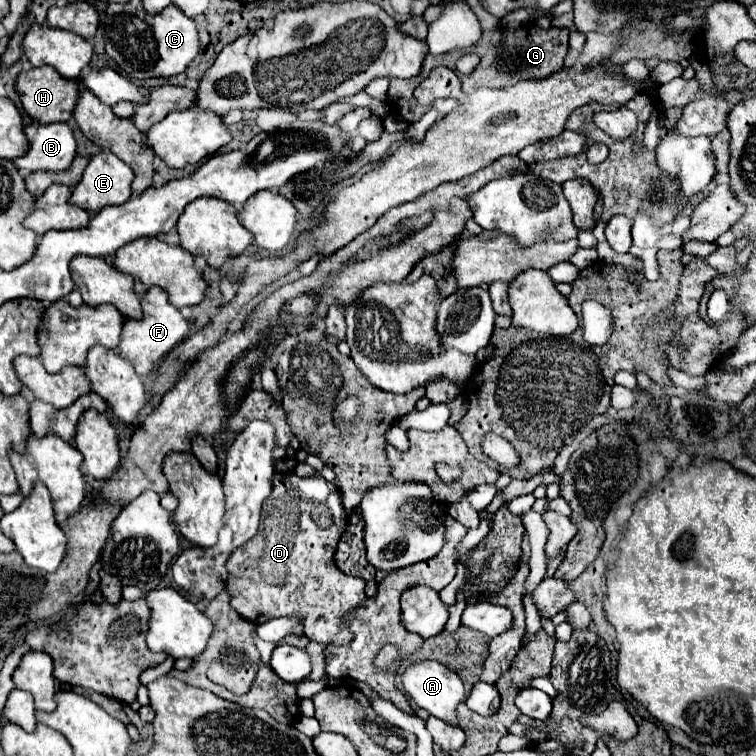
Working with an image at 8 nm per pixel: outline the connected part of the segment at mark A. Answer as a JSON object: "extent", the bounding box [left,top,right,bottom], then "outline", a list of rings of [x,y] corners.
{"extent":[403,660,467,726],"outline":[[[423,660],[423,662],[417,662],[403,672],[403,686],[405,686],[407,694],[417,702],[419,708],[425,708],[431,716],[441,718],[447,724],[459,726],[457,706],[463,704],[467,700],[467,696],[465,696],[465,686],[455,672],[451,672],[449,668],[445,668],[439,662]]]}

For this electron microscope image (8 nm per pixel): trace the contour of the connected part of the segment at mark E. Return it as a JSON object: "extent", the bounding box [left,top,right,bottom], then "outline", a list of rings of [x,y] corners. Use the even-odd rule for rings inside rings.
{"extent":[69,154,133,214],"outline":[[[95,154],[69,202],[89,214],[97,214],[103,206],[125,204],[131,198],[133,178],[133,170],[115,154]]]}

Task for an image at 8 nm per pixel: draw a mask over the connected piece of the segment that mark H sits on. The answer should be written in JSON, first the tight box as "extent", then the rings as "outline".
{"extent":[17,66,79,124],"outline":[[[41,66],[41,68],[31,68],[31,70],[19,74],[17,92],[21,96],[23,110],[31,116],[31,120],[35,120],[39,124],[67,122],[71,118],[73,106],[79,96],[79,82],[61,78],[59,72],[53,70],[53,66]]]}

